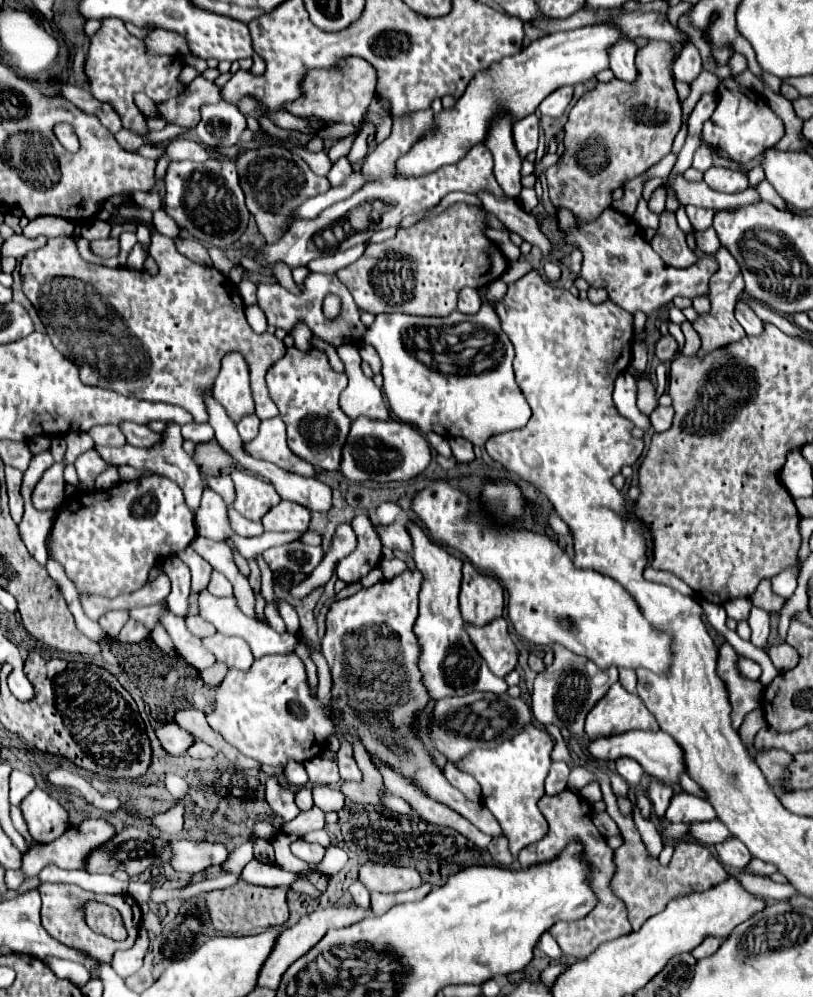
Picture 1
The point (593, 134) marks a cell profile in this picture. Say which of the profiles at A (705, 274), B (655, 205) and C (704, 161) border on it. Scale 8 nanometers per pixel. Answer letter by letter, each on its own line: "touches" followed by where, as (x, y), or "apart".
A: touches (584, 223)
B: apart
C: apart

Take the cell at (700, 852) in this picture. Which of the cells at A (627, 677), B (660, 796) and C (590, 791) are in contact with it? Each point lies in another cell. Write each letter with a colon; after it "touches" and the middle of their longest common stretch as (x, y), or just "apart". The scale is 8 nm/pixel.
A: apart
B: apart
C: touches (600, 790)

